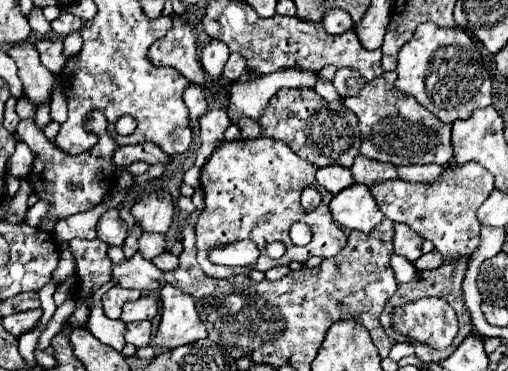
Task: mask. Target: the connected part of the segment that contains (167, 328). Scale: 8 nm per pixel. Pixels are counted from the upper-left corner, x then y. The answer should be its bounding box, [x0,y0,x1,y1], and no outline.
[154,284,208,350]

